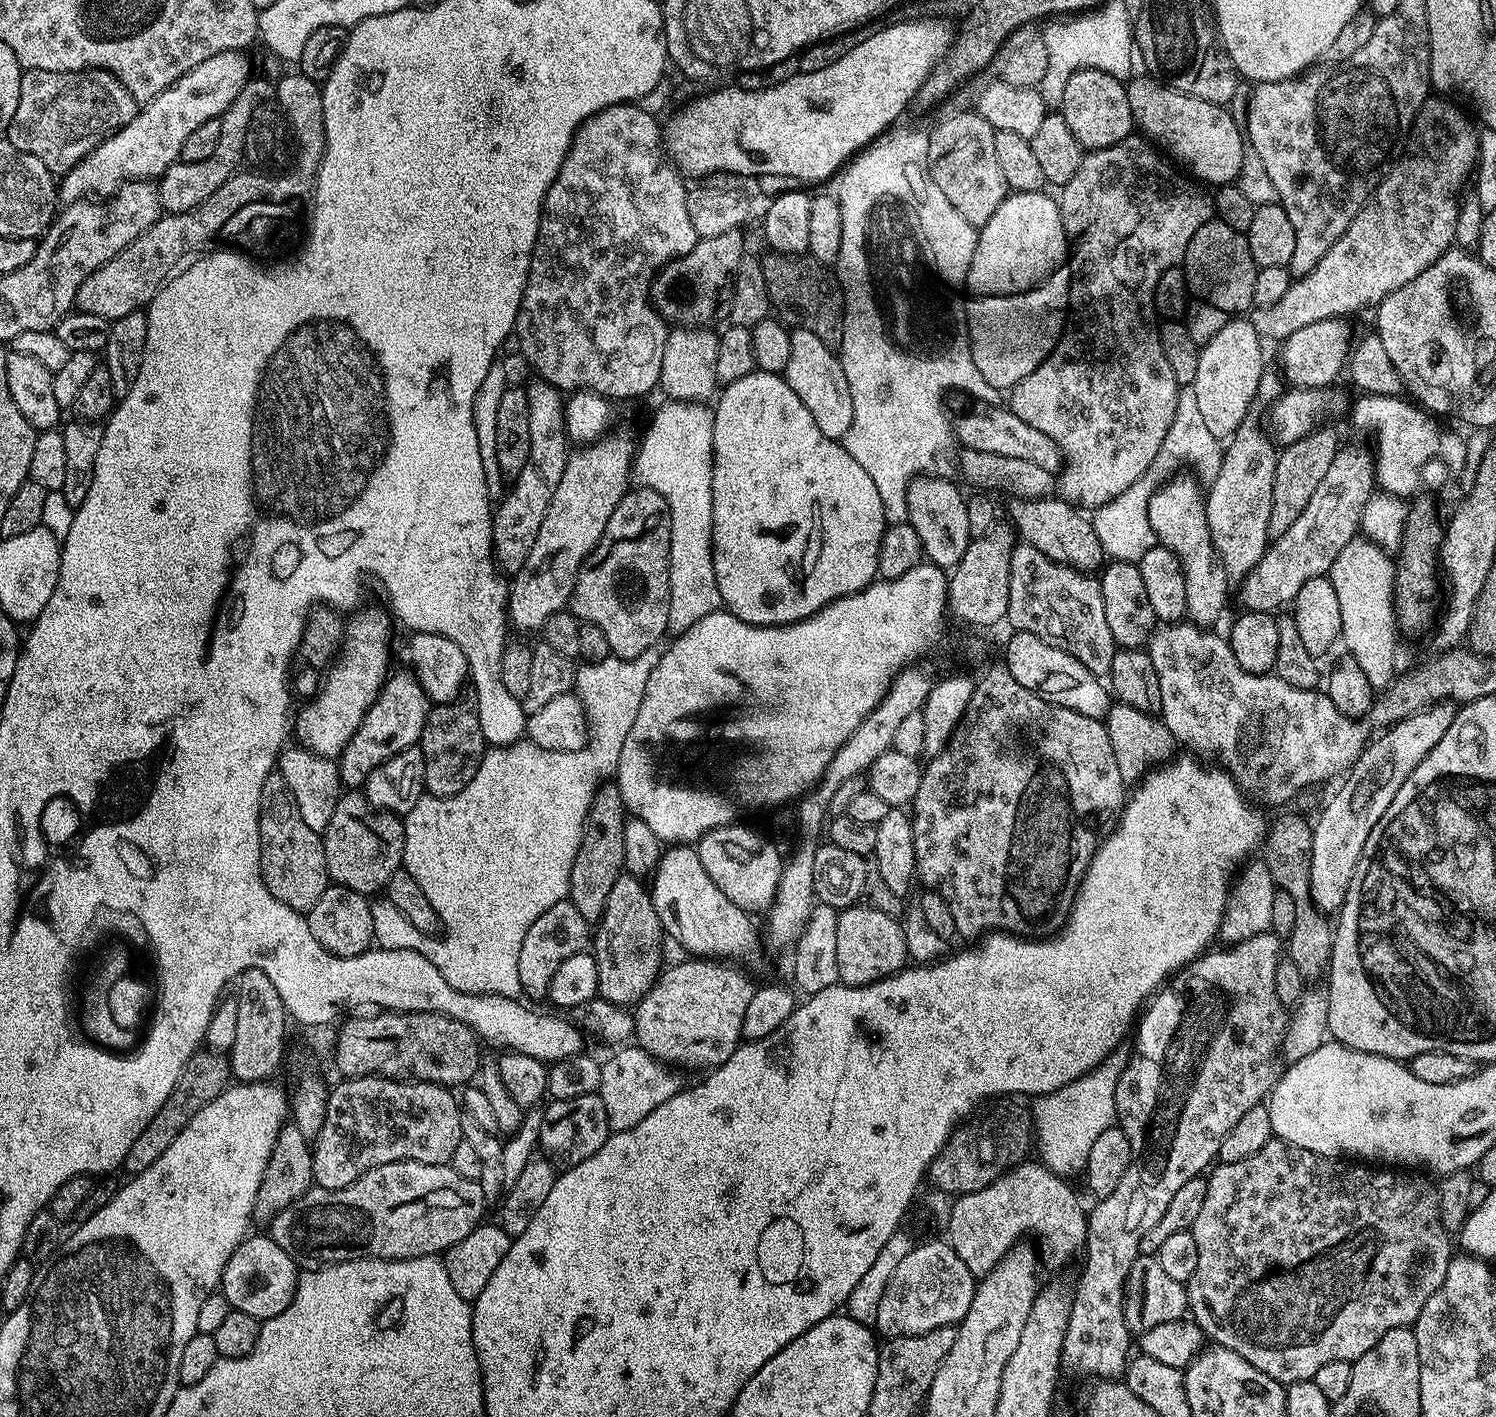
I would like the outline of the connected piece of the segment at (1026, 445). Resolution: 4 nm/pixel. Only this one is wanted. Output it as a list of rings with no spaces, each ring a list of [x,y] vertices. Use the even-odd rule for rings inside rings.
[[[980,398],[973,400],[976,401],[969,408],[962,409],[953,420],[951,417],[950,432],[956,435],[957,445],[989,454],[1025,459],[1049,470],[1057,467],[1058,453],[1052,443],[1032,426],[1026,426],[1026,422],[1022,422],[1022,418],[1018,418],[1011,408],[1003,403],[983,404]]]

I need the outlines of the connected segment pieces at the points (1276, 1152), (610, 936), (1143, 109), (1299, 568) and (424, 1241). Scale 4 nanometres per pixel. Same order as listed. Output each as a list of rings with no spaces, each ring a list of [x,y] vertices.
[[[1273,1138],[1268,1140],[1260,1150],[1250,1154],[1248,1158],[1242,1158],[1238,1162],[1230,1162],[1229,1164],[1217,1163],[1215,1167],[1207,1173],[1206,1179],[1208,1182],[1206,1202],[1202,1202],[1202,1211],[1199,1212],[1198,1218],[1194,1218],[1194,1226],[1190,1230],[1194,1238],[1194,1243],[1198,1246],[1198,1267],[1195,1268],[1194,1274],[1188,1279],[1186,1285],[1188,1289],[1188,1304],[1190,1307],[1191,1319],[1196,1321],[1196,1325],[1204,1331],[1205,1335],[1211,1341],[1212,1339],[1216,1340],[1214,1342],[1219,1345],[1219,1347],[1226,1348],[1234,1354],[1246,1358],[1246,1362],[1250,1362],[1250,1366],[1258,1366],[1258,1370],[1262,1370],[1262,1374],[1270,1374],[1270,1378],[1274,1378],[1285,1386],[1298,1382],[1299,1380],[1311,1380],[1315,1378],[1320,1367],[1326,1366],[1326,1362],[1336,1362],[1338,1360],[1347,1360],[1351,1362],[1358,1359],[1362,1354],[1366,1354],[1366,1350],[1370,1350],[1370,1346],[1374,1346],[1374,1342],[1378,1342],[1378,1338],[1382,1338],[1382,1334],[1386,1334],[1386,1330],[1406,1328],[1415,1325],[1417,1318],[1420,1316],[1422,1306],[1426,1306],[1428,1299],[1438,1291],[1444,1281],[1448,1263],[1452,1261],[1454,1255],[1452,1244],[1448,1241],[1448,1239],[1450,1239],[1450,1233],[1448,1229],[1444,1227],[1444,1223],[1440,1217],[1440,1193],[1437,1185],[1435,1183],[1431,1184],[1431,1182],[1428,1181],[1431,1179],[1424,1174],[1413,1174],[1408,1170],[1381,1170],[1376,1166],[1365,1166],[1363,1163],[1349,1162],[1344,1158],[1319,1156],[1314,1150],[1302,1150],[1302,1146],[1294,1146],[1285,1140]]]
[[[622,874],[618,882],[614,882],[614,890],[610,890],[610,898],[606,898],[606,910],[597,927],[600,929],[597,932],[595,929],[594,932],[594,955],[598,962],[600,983],[599,999],[616,1004],[623,1009],[640,1003],[643,996],[655,987],[666,964],[664,961],[666,933],[664,927],[660,925],[658,910],[652,901],[652,893],[647,887],[644,889],[643,884],[645,883],[639,877]]]
[[[1148,74],[1143,75],[1140,77],[1137,75],[1135,78],[1129,79],[1126,84],[1135,127],[1161,153],[1167,154],[1173,161],[1180,160],[1181,165],[1179,164],[1179,167],[1191,173],[1197,181],[1205,182],[1204,180],[1209,180],[1212,186],[1233,183],[1240,164],[1243,162],[1243,156],[1246,153],[1246,136],[1242,131],[1241,125],[1239,128],[1236,125],[1235,118],[1228,113],[1229,109],[1225,105],[1206,102],[1202,98],[1185,96],[1184,93],[1168,87],[1167,84],[1159,79],[1153,78]]]
[[[1347,444],[1337,448],[1334,462],[1330,462],[1330,470],[1326,470],[1326,478],[1322,478],[1318,490],[1314,490],[1314,498],[1310,498],[1298,522],[1294,522],[1286,534],[1271,541],[1268,551],[1250,574],[1252,582],[1247,605],[1251,611],[1275,613],[1287,609],[1305,582],[1327,576],[1346,542],[1357,539],[1359,532],[1356,531],[1359,528],[1361,531],[1365,519],[1364,507],[1378,484],[1377,461],[1373,449],[1371,452],[1360,444]]]
[[[399,1160],[393,1164],[371,1168],[362,1178],[358,1178],[353,1184],[345,1188],[317,1188],[315,1186],[309,1188],[308,1193],[304,1197],[300,1200],[295,1200],[282,1214],[276,1216],[270,1226],[270,1235],[272,1240],[278,1242],[278,1246],[282,1246],[282,1250],[286,1250],[286,1254],[290,1254],[297,1265],[300,1266],[308,1266],[304,1264],[310,1263],[311,1260],[314,1262],[313,1265],[316,1266],[340,1264],[343,1260],[359,1260],[361,1258],[371,1258],[374,1260],[413,1260],[419,1256],[443,1254],[447,1252],[450,1246],[462,1242],[462,1238],[466,1238],[466,1234],[473,1232],[485,1219],[484,1200],[486,1200],[486,1193],[482,1190],[479,1180],[462,1178],[462,1174],[458,1174],[448,1164],[423,1164],[422,1162],[414,1162],[413,1160]]]

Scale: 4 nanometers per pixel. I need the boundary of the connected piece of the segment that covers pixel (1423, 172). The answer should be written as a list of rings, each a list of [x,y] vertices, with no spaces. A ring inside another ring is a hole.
[[[1440,94],[1429,95],[1417,110],[1416,121],[1406,137],[1408,149],[1405,150],[1404,157],[1402,152],[1399,159],[1389,167],[1380,185],[1364,203],[1364,209],[1350,222],[1346,234],[1342,234],[1342,238],[1338,238],[1338,242],[1330,246],[1326,258],[1322,258],[1322,262],[1309,276],[1297,279],[1290,290],[1286,290],[1283,298],[1274,302],[1274,306],[1262,306],[1253,313],[1255,330],[1265,341],[1284,342],[1289,336],[1302,330],[1302,326],[1310,326],[1314,322],[1329,320],[1335,316],[1348,318],[1351,317],[1351,312],[1356,312],[1359,308],[1379,305],[1392,292],[1412,284],[1414,278],[1418,278],[1418,274],[1426,270],[1426,266],[1438,262],[1440,255],[1456,244],[1456,227],[1462,207],[1460,191],[1463,190],[1468,175],[1477,171],[1480,138],[1473,117],[1468,117],[1454,101],[1444,99],[1448,98]]]

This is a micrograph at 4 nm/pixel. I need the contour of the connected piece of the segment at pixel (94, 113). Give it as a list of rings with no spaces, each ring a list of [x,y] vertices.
[[[25,71],[20,78],[18,110],[6,129],[6,138],[19,152],[34,154],[54,174],[78,167],[109,136],[136,117],[138,102],[111,76],[99,71]]]

